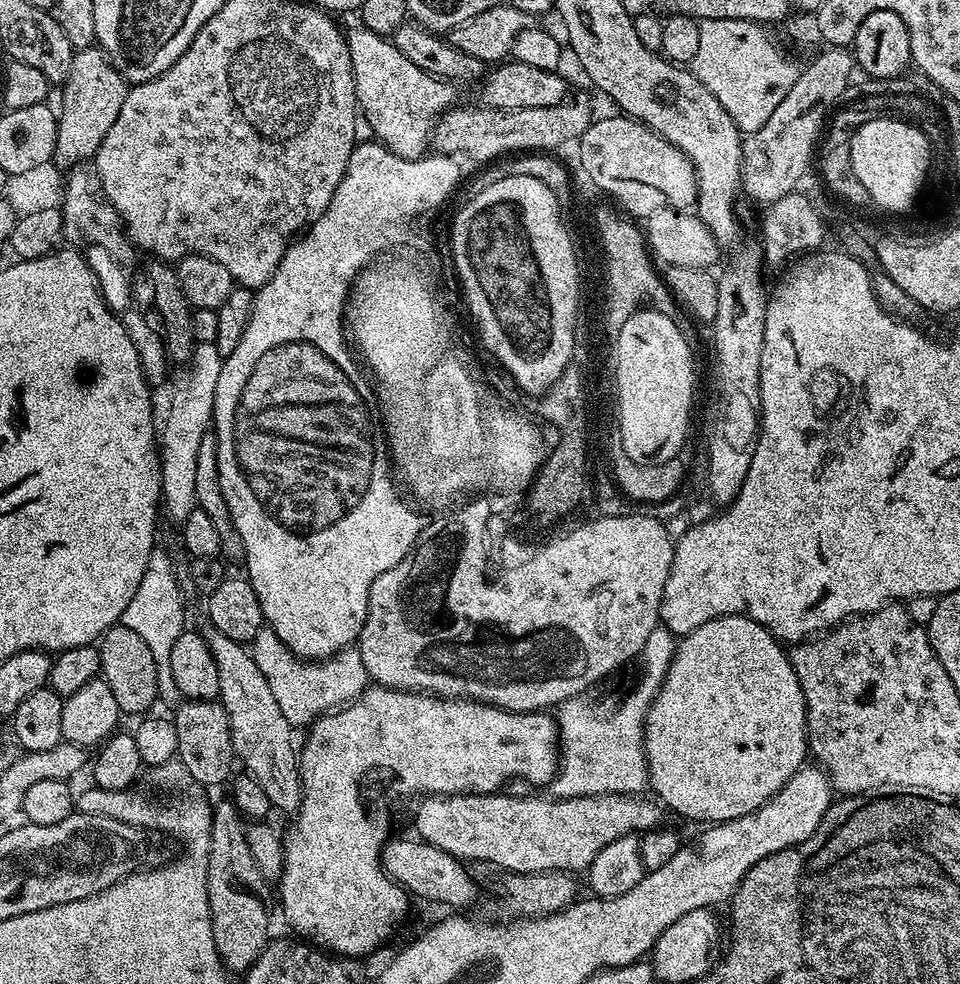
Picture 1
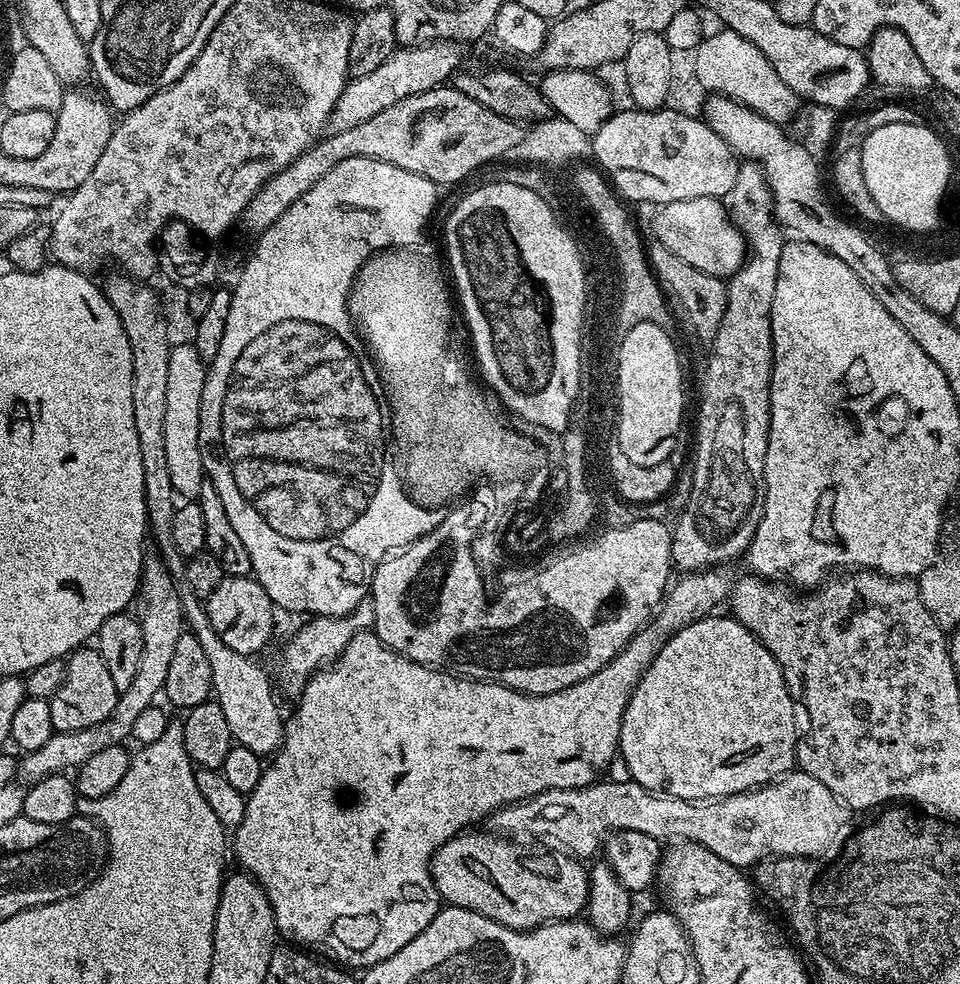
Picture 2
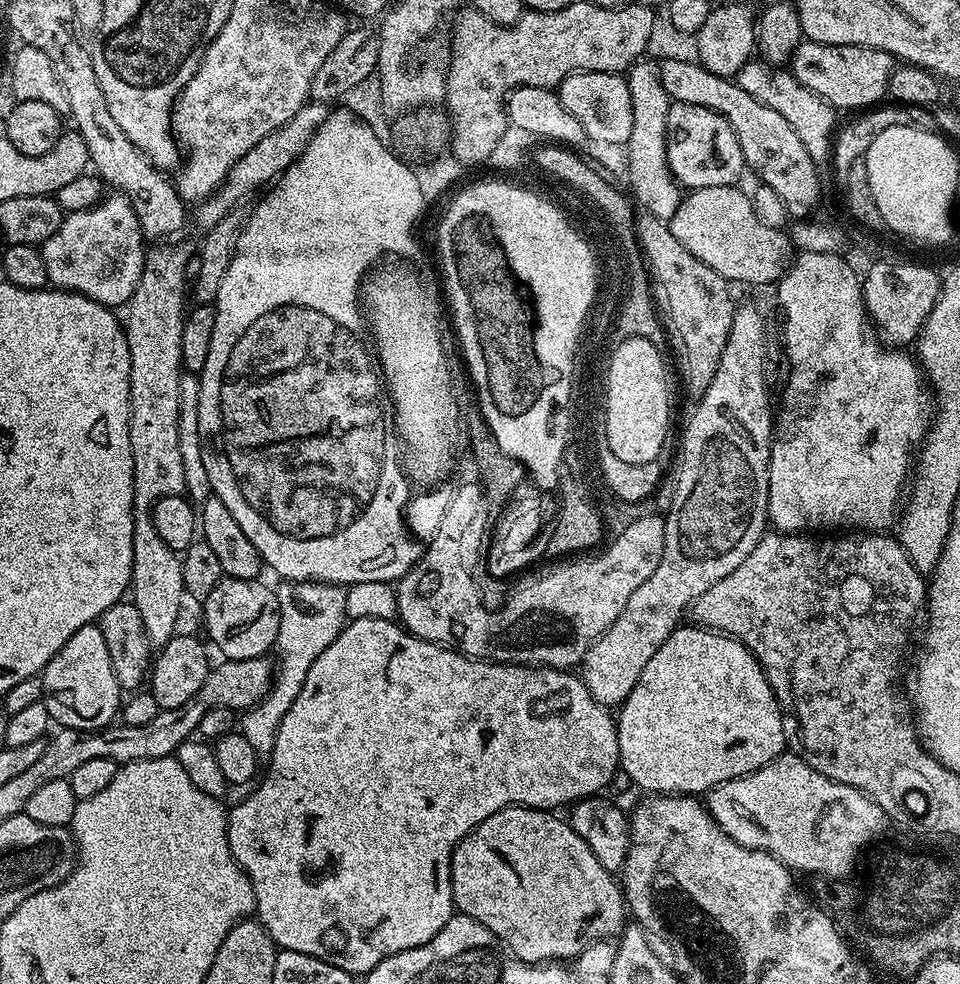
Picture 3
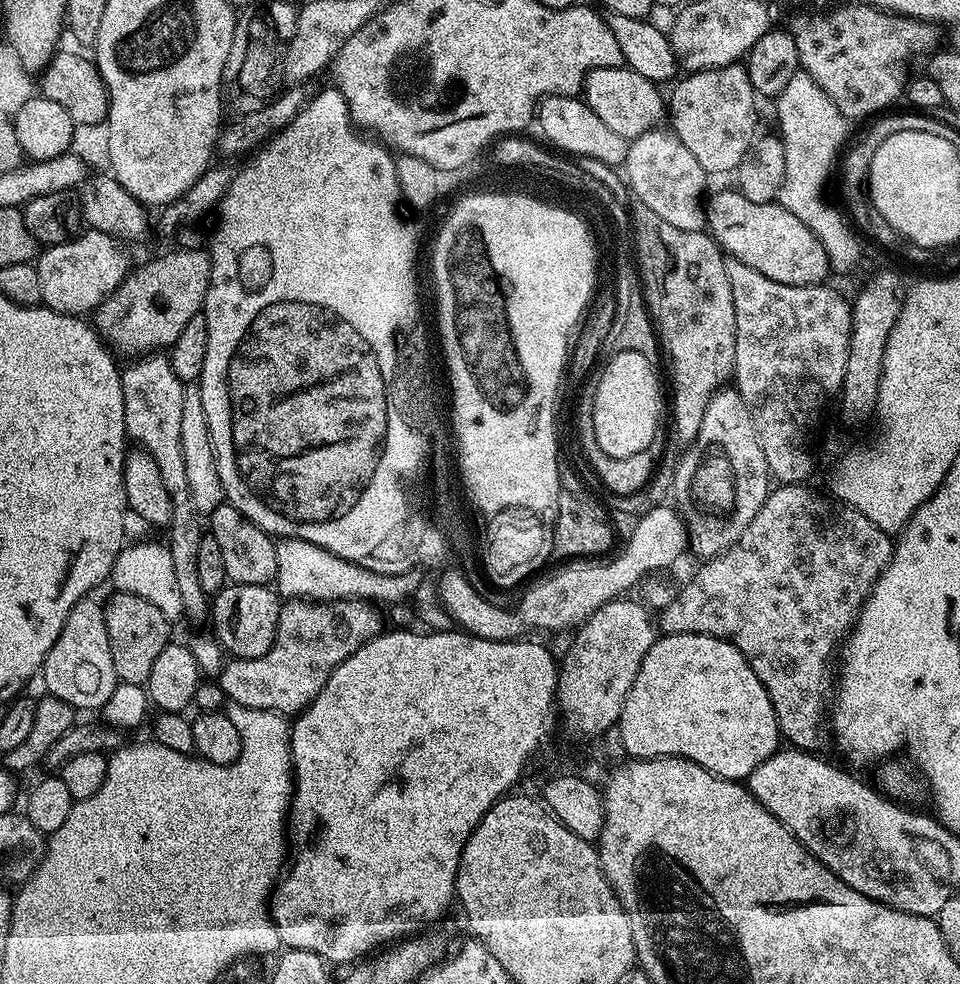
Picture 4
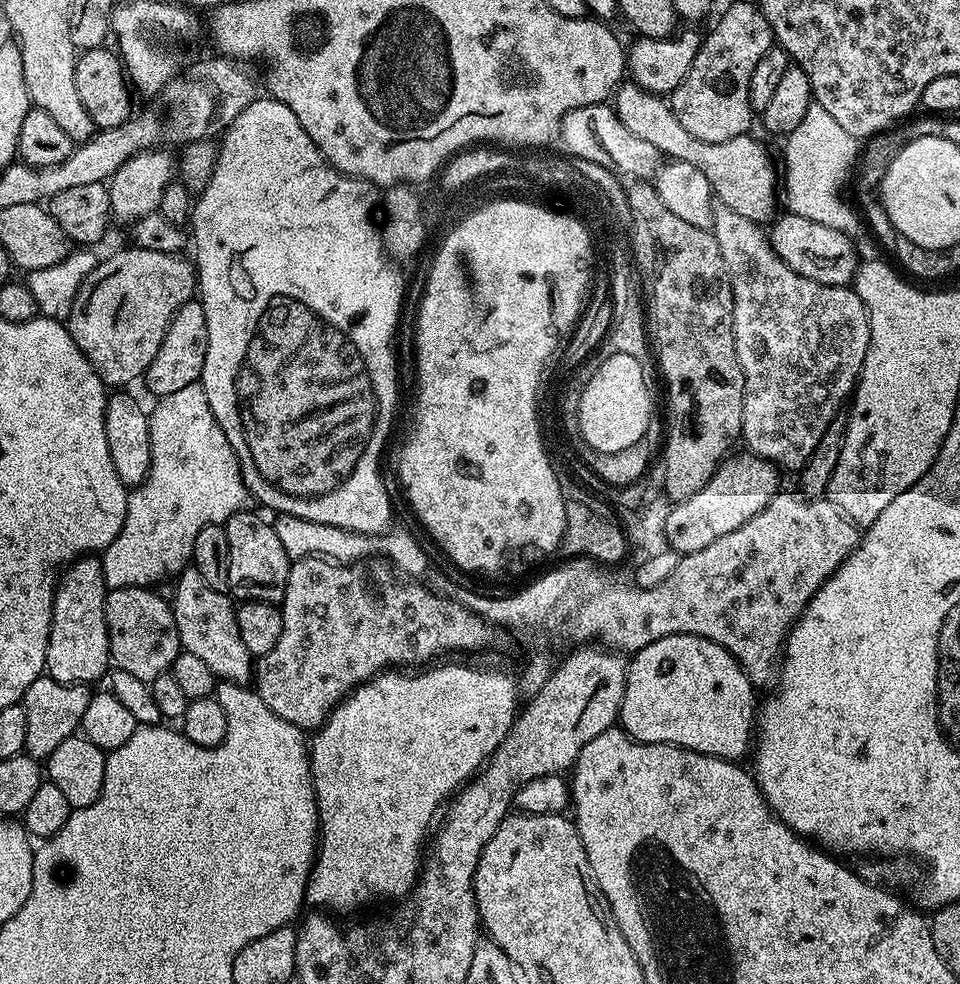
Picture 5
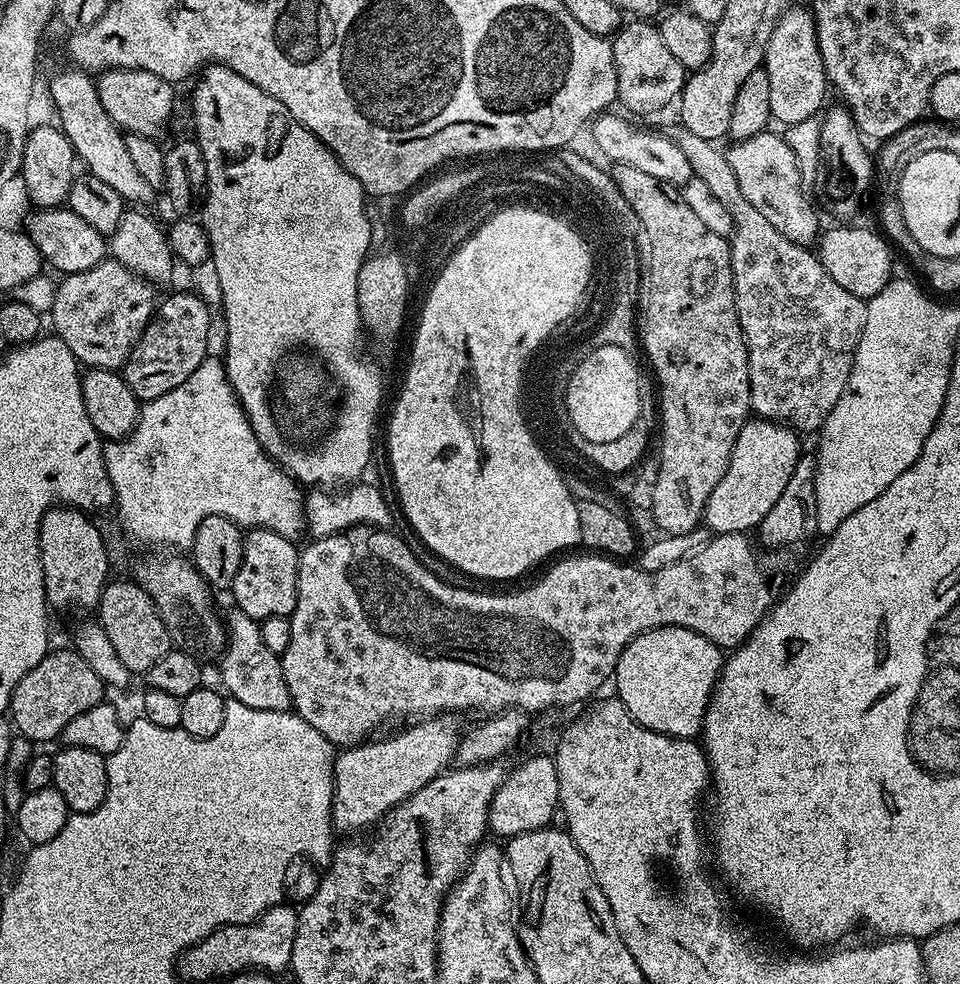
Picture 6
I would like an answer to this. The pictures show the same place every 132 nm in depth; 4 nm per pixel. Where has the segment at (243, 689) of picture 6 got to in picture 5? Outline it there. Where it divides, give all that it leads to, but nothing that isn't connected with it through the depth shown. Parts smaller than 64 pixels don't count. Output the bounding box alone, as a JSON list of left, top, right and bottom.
[170,567,254,686]

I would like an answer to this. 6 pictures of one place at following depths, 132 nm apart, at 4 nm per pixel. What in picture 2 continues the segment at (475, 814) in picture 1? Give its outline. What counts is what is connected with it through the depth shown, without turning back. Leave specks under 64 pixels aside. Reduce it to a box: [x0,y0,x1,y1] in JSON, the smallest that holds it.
[486,770,854,870]

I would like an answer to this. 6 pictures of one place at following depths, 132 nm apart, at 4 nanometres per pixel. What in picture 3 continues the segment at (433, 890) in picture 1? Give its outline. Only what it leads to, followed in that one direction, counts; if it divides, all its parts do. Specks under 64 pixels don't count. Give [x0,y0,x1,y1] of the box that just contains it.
[452,806,626,964]

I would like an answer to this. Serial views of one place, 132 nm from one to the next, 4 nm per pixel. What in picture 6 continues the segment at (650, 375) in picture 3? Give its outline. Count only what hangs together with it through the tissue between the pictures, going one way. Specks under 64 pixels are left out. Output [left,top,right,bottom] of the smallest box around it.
[568,347,640,444]

